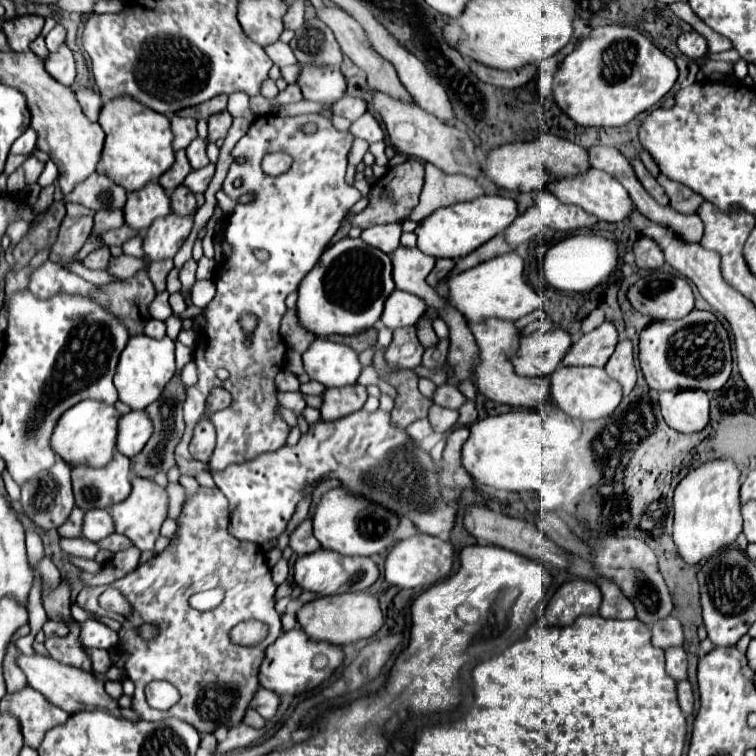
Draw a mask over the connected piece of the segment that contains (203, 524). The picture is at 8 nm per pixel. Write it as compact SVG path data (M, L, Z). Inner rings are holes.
M201 486L199 492L185 502L181 516L177 518L177 534L163 554L155 554L149 562L141 564L115 584L85 586L77 596L77 604L83 610L121 622L121 630L117 632L119 648L127 654L125 670L135 684L131 710L135 710L141 720L175 716L195 726L201 734L209 734L217 728L241 724L249 710L249 702L259 690L259 666L265 658L265 650L283 634L281 616L275 610L277 584L265 564L261 546L235 540L227 532L227 524L229 510L223 492L219 492L219 488ZM107 588L117 588L129 600L133 612L123 616L103 610L99 606L99 596ZM211 588L225 590L225 600L215 610L199 612L189 606L193 594ZM251 618L269 624L269 636L255 648L231 644L229 630L241 620ZM143 622L155 622L159 626L155 646L139 638L137 624ZM153 680L167 680L179 690L181 698L169 712L155 710L147 704L145 686Z

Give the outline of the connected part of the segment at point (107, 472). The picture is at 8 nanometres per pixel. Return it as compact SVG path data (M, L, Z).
M117 452L103 468L79 464L71 472L71 482L75 504L81 510L109 508L131 492L131 458Z

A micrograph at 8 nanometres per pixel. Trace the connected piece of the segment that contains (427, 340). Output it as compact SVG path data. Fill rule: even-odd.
M421 320L419 324L421 324L421 330L417 330L417 336L419 336L421 346L423 346L423 348L433 348L433 346L439 342L437 334L433 332L433 328L431 328L429 322L423 322L423 320Z

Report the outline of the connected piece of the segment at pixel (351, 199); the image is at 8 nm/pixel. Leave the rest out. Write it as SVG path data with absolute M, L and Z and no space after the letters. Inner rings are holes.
M269 114L269 116L259 116L255 120L255 124L249 128L249 132L231 150L231 156L245 156L247 162L245 164L233 162L229 166L227 178L223 182L223 192L233 200L237 200L245 192L251 192L251 194L255 194L255 202L251 202L251 204L239 204L237 202L233 212L225 220L227 226L225 226L223 236L231 244L231 256L215 268L213 280L215 280L215 286L217 286L217 296L205 308L205 314L203 314L205 316L205 326L201 328L199 342L197 342L197 348L195 348L195 354L193 354L195 364L197 364L197 372L199 372L199 382L195 386L187 388L187 398L185 398L185 404L183 404L185 434L183 434L183 438L181 438L181 442L177 444L177 450L175 450L175 460L177 460L177 466L179 466L181 474L187 474L187 476L195 478L201 472L221 472L229 464L249 462L249 460L255 460L257 456L261 456L265 452L279 450L281 446L285 446L285 440L289 436L289 424L279 414L281 404L277 400L279 390L275 386L275 376L283 370L285 352L287 352L287 346L285 346L285 342L281 338L281 332L279 332L279 322L287 312L285 298L299 288L301 280L317 264L319 256L327 248L329 240L337 232L341 220L347 216L349 208L361 198L359 190L345 182L347 154L349 154L351 146L353 146L351 132L335 130L331 120L321 118L319 114L303 114L303 116L293 116L293 118L279 118L279 116ZM307 122L315 122L319 126L315 134L305 134L303 132L303 126ZM269 152L287 152L293 158L291 168L287 172L275 176L275 178L265 176L263 170L261 170L261 160ZM237 178L241 178L241 182L243 182L239 188L233 186L233 182ZM255 250L269 252L269 258L259 260L255 256ZM245 312L253 314L257 318L257 326L255 326L253 332L243 330L243 326L239 324L241 314L245 314ZM219 368L225 368L229 372L227 380L217 378ZM217 386L225 388L231 394L231 404L225 410L207 414L207 418L211 420L211 424L217 430L217 446L215 446L215 452L213 452L211 460L207 464L203 464L203 462L199 462L191 456L189 442L193 438L195 426L205 416L205 400L207 400L209 392Z

